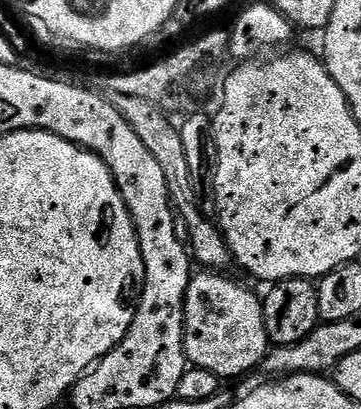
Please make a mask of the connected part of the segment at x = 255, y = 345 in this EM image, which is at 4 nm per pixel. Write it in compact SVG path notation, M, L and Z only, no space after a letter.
M205 269L202 275L194 274L185 294L185 357L192 366L207 369L222 380L228 381L236 375L245 375L262 366L271 350L267 325L265 324L265 304L262 296L248 291L241 283L228 279L228 274L214 273Z

